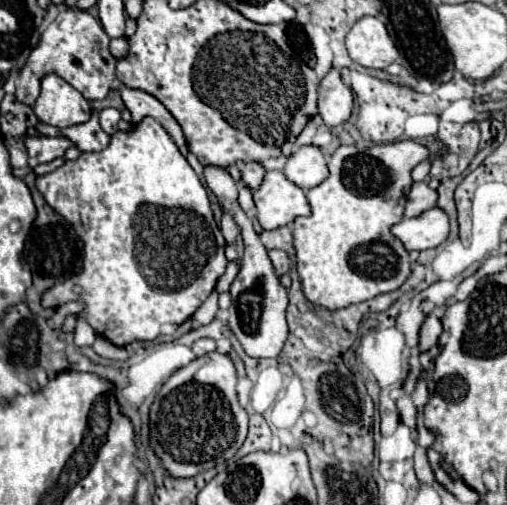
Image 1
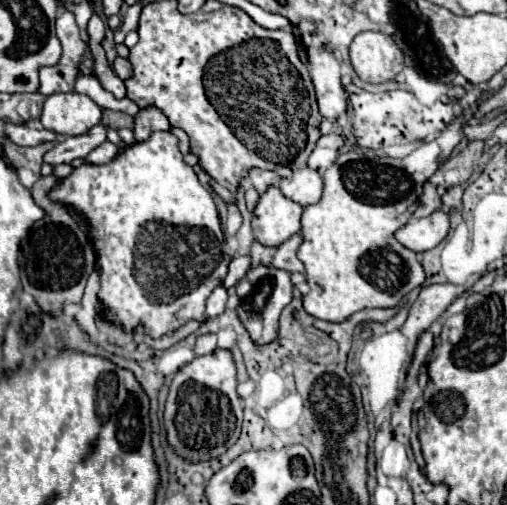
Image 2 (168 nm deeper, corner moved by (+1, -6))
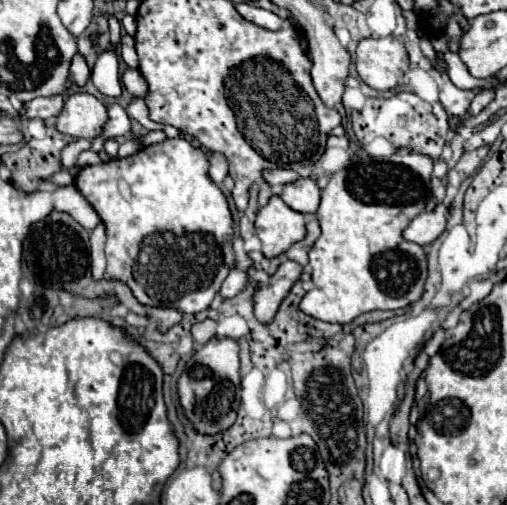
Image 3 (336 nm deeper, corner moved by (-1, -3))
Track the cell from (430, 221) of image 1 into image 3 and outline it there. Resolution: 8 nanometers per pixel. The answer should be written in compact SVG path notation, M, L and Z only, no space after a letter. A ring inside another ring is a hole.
M440 203L434 211L424 211L420 213L406 229L404 229L404 239L418 243L418 245L428 245L434 239L438 239L442 235L442 231L446 229L446 215L448 209Z

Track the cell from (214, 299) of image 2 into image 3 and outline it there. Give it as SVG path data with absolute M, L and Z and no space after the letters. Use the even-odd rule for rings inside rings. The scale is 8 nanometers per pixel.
M234 267L234 269L228 273L228 277L224 279L224 283L222 283L220 297L222 297L222 299L232 299L232 297L236 297L246 285L248 285L246 273Z

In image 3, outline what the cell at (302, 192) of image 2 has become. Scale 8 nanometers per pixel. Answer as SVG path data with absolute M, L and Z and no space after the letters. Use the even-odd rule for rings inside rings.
M298 177L294 183L284 185L282 201L300 211L300 213L314 213L320 203L320 187L312 177Z

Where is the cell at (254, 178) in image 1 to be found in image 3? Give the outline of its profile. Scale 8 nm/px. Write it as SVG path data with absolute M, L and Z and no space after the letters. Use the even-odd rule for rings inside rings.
M266 169L266 171L262 171L262 179L270 187L278 187L278 185L286 185L286 183L292 183L294 179L298 179L298 173L290 171L290 169Z

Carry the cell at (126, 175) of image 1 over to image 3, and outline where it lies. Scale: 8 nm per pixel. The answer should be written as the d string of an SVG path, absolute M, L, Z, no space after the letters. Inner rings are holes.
M164 139L162 143L142 147L126 159L82 167L74 185L98 211L106 227L108 267L104 279L122 281L130 287L134 297L148 307L170 307L182 313L208 309L222 281L234 267L234 227L224 193L208 177L208 157L202 149L194 149L186 139Z

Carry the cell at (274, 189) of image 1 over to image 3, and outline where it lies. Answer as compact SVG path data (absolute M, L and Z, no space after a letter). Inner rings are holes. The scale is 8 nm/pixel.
M272 195L268 205L258 211L254 225L266 257L282 255L292 243L302 241L306 235L304 215L288 207L278 195Z

